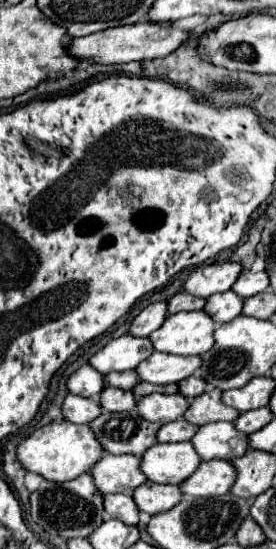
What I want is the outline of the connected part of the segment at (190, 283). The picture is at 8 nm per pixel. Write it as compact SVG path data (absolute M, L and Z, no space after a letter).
M214 262L208 266L200 266L188 274L184 282L184 292L198 298L208 298L216 292L226 292L240 276L240 270L242 266L236 262Z

